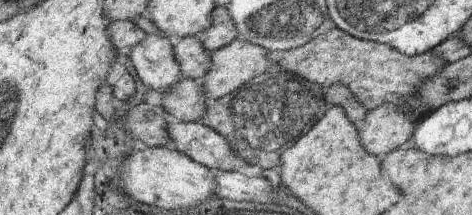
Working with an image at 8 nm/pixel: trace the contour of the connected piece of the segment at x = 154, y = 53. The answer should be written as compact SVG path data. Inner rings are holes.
M148 34L122 57L129 57L138 77L150 89L167 94L184 77L181 66L173 58L173 45L169 37Z

